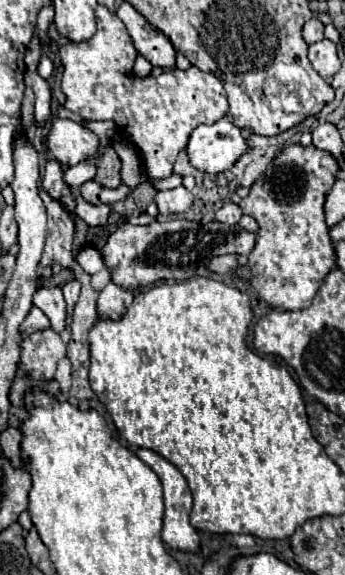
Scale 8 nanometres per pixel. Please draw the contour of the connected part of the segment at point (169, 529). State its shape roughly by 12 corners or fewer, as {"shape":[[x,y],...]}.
{"shape":[[150,449],[136,455],[164,487],[162,539],[170,549],[200,553],[190,525],[192,493],[182,473]]}

